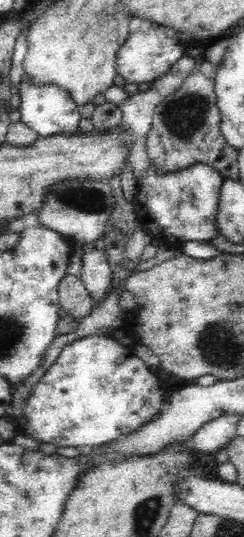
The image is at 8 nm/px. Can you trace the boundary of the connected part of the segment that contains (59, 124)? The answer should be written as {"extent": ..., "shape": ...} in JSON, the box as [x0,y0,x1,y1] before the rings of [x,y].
{"extent":[18,75,81,138],"shape":[[[23,75],[18,84],[18,94],[20,94],[20,105],[18,110],[21,114],[20,121],[32,128],[39,137],[46,138],[55,135],[75,136],[79,131],[79,121],[81,114],[77,110],[77,105],[73,99],[69,98],[65,90],[60,90],[57,86],[32,86],[26,76]]]}

